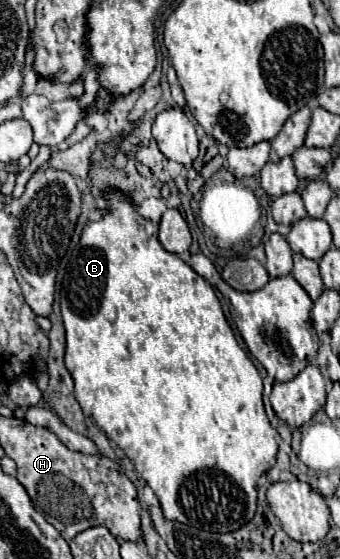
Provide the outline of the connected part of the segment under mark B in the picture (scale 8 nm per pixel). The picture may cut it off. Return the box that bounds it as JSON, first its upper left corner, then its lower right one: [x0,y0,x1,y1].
[61,192,281,532]

